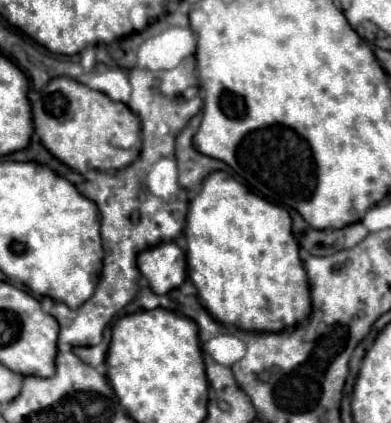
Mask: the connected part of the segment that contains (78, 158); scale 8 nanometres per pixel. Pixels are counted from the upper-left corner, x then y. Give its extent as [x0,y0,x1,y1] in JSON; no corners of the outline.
[32,77,142,173]

